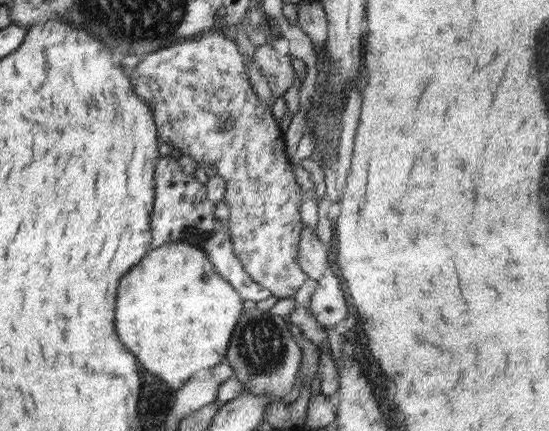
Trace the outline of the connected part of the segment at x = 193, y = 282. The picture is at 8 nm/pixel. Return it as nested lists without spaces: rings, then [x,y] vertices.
[[[174,241],[160,247],[150,248],[146,255],[134,266],[128,270],[122,278],[120,278],[118,286],[118,297],[116,297],[116,331],[118,331],[118,337],[120,341],[126,345],[126,349],[130,353],[136,355],[138,363],[150,371],[152,375],[160,377],[162,381],[166,381],[168,387],[174,390],[181,388],[186,381],[199,373],[209,372],[215,365],[218,365],[224,358],[230,345],[230,338],[234,333],[234,326],[240,319],[240,314],[244,309],[244,300],[240,297],[240,294],[227,282],[220,278],[220,274],[213,268],[210,263],[209,257],[205,251],[198,249],[189,243],[183,241]]]

